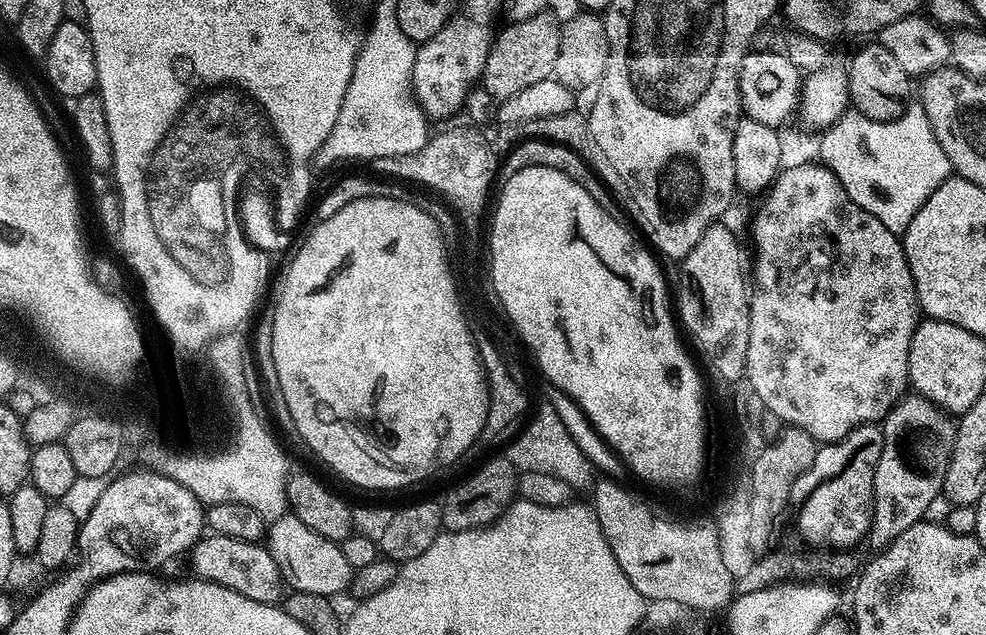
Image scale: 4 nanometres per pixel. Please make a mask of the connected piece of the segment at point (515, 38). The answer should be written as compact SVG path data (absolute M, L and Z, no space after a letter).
M545 10L525 21L505 23L500 33L491 37L486 62L482 87L491 94L493 101L499 102L526 90L526 86L534 86L534 82L542 82L552 76L554 62L558 62L558 42L560 41L561 17L556 17L552 10Z

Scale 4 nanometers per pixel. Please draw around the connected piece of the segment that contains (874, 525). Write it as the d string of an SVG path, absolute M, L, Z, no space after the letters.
M919 393L902 396L884 417L881 428L883 430L882 455L878 460L878 466L875 467L871 525L864 540L865 546L869 548L867 553L869 557L884 552L894 538L898 538L898 535L904 533L910 526L919 523L934 500L941 497L955 440L953 419Z

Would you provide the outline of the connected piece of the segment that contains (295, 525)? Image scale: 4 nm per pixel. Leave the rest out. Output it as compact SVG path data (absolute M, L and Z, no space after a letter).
M285 514L271 521L266 532L266 547L274 562L278 562L278 570L284 575L285 585L289 589L306 594L322 594L329 598L336 598L339 592L349 591L354 569L350 562L346 562L346 554L342 554L339 543L322 538L322 534L314 534L314 530L310 530L310 526L306 526L306 522L302 522L297 516Z

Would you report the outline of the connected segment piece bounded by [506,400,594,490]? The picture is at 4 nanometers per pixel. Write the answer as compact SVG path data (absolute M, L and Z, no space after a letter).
M547 400L541 401L532 422L523 430L516 442L506 449L508 460L521 473L536 472L562 478L574 490L587 489L594 480L594 467L576 446L572 436Z

